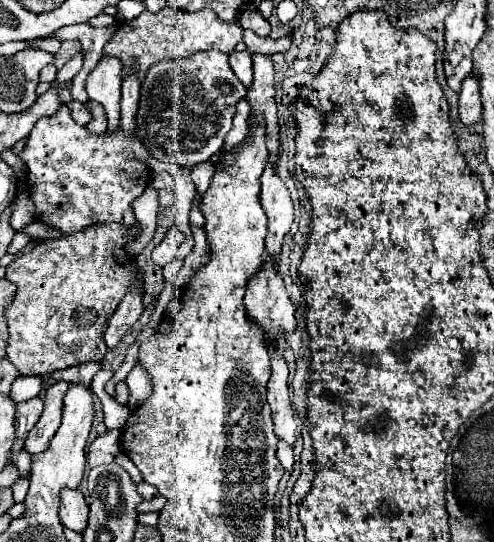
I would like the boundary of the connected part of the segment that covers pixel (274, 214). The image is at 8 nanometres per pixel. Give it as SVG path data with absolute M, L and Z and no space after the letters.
M267 167L261 175L261 207L269 219L267 223L267 237L265 237L265 251L271 259L279 259L283 237L289 233L293 223L293 201L277 171Z

